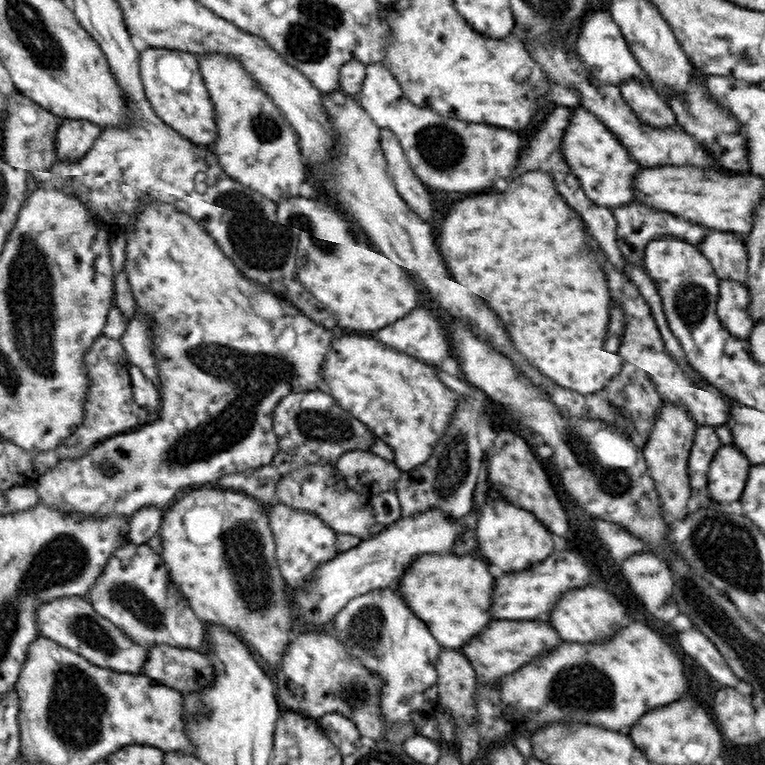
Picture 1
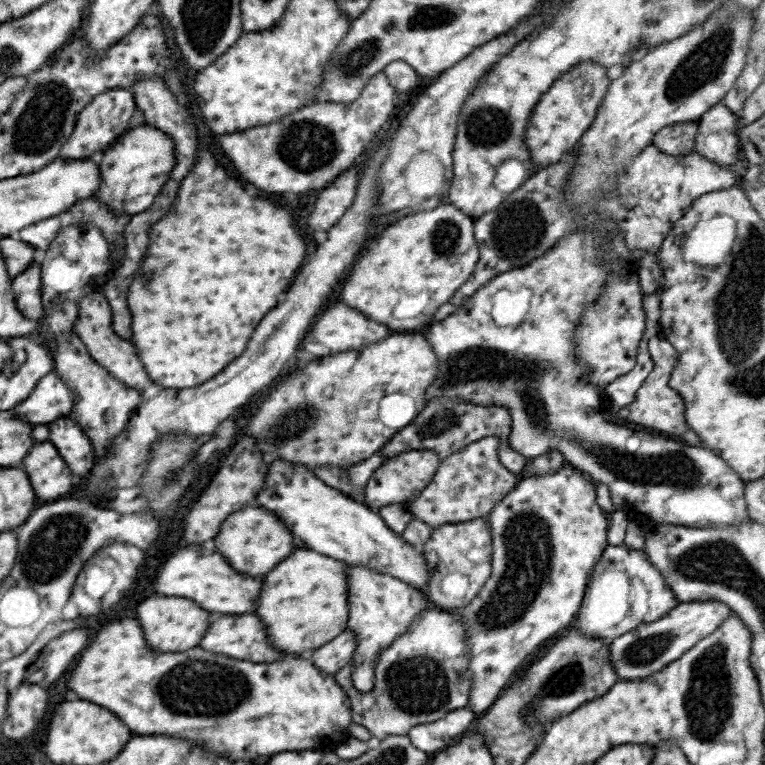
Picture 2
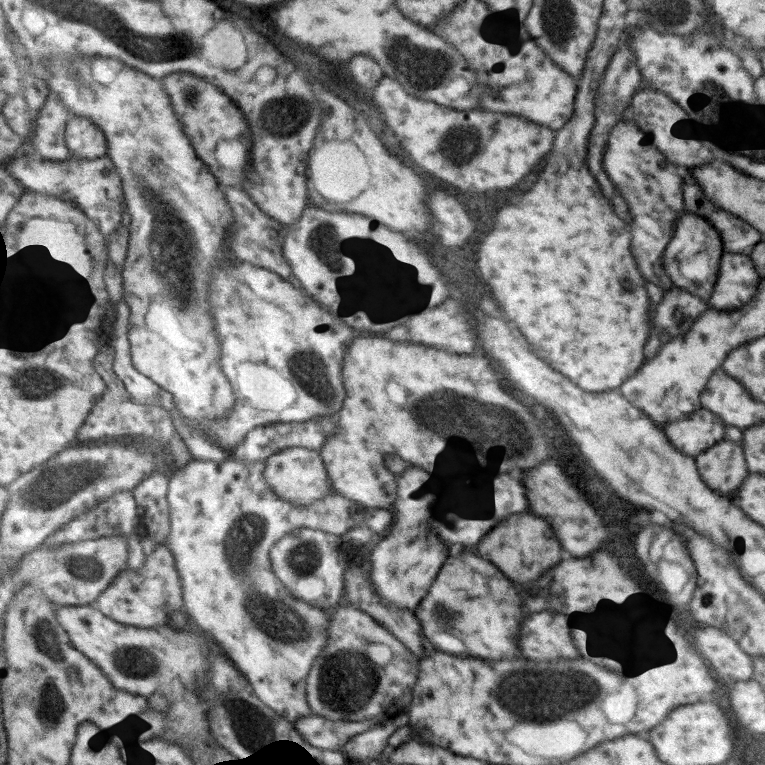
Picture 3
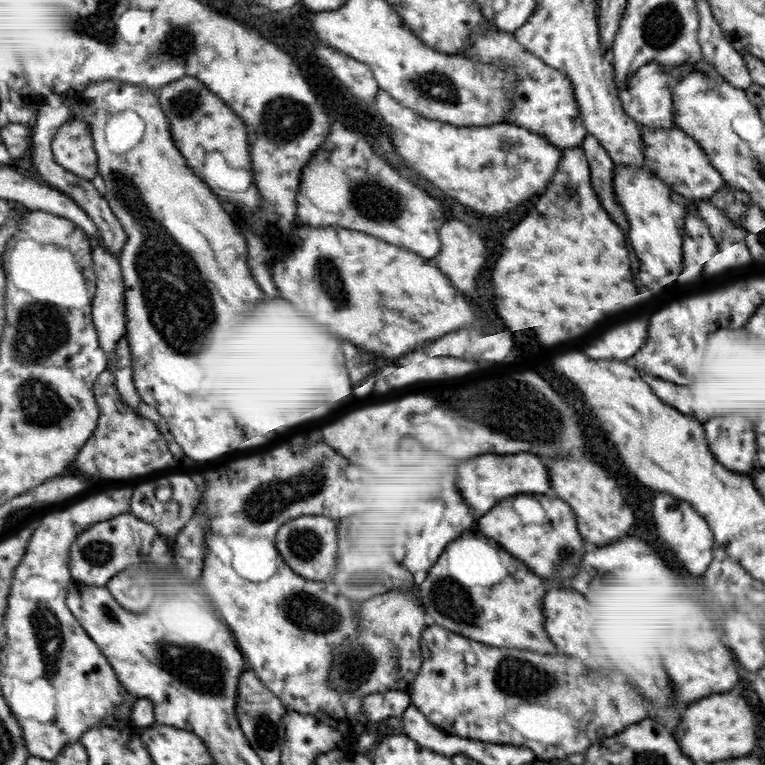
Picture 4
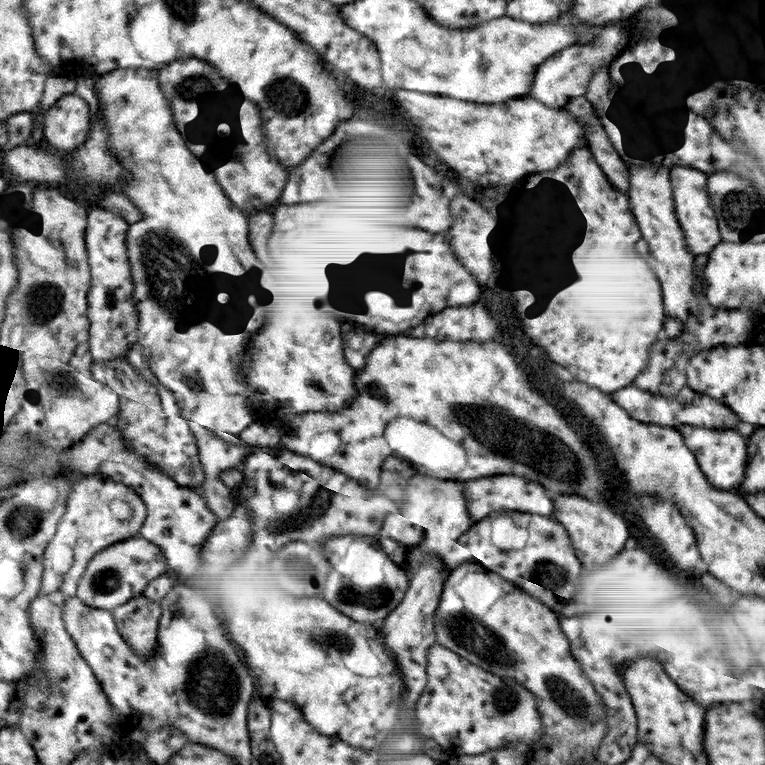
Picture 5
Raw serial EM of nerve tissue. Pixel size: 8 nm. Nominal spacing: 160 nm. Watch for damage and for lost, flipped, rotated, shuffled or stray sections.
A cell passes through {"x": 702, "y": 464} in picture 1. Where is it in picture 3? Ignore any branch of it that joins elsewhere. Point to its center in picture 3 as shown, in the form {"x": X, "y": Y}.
{"x": 700, "y": 430}

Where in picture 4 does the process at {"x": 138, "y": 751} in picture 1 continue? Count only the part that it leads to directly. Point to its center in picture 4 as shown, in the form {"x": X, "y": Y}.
{"x": 174, "y": 750}

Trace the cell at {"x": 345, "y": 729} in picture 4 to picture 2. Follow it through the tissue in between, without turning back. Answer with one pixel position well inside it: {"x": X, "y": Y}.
{"x": 545, "y": 536}

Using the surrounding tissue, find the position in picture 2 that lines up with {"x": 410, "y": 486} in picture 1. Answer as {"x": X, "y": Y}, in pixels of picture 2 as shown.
{"x": 366, "y": 483}

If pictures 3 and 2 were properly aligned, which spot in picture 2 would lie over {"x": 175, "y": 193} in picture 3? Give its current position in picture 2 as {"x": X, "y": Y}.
{"x": 589, "y": 193}

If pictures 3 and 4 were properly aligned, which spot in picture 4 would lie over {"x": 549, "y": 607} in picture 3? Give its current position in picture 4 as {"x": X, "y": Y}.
{"x": 556, "y": 589}

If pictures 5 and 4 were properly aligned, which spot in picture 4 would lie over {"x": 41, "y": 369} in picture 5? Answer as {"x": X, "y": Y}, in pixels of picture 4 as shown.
{"x": 23, "y": 385}

